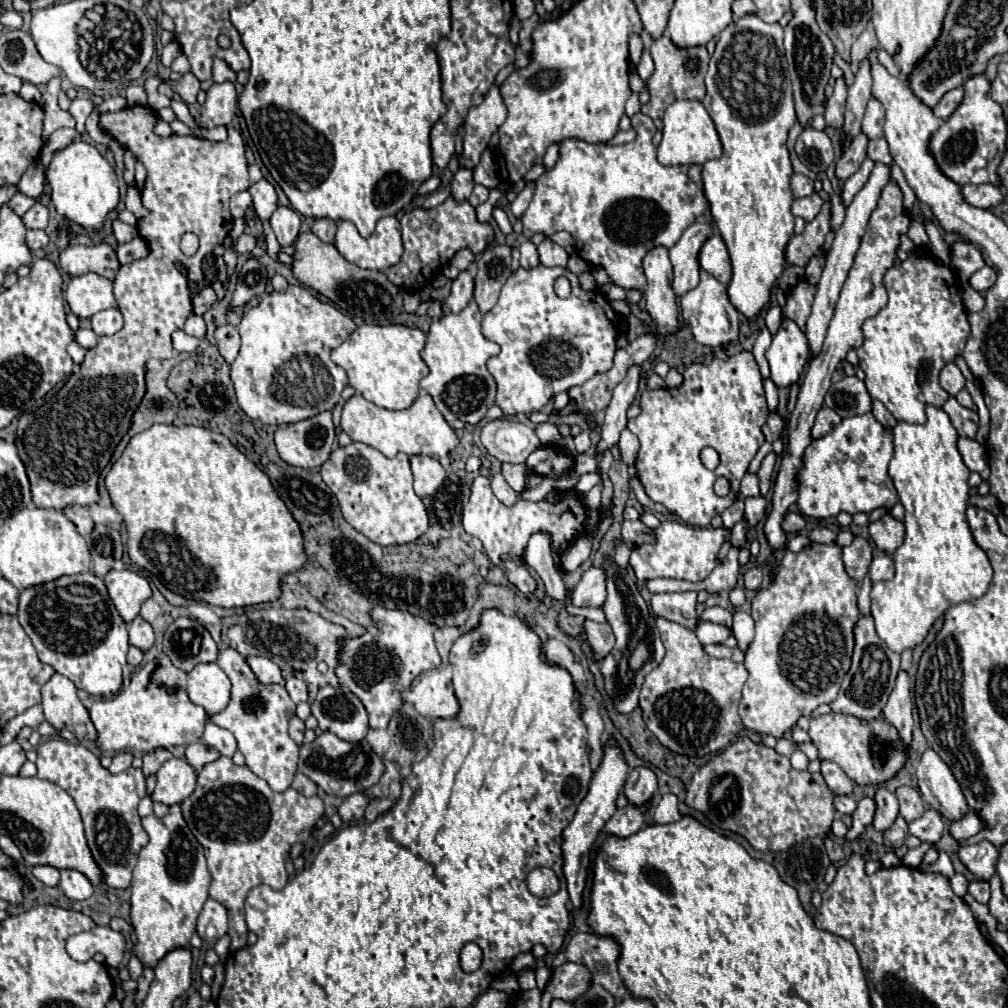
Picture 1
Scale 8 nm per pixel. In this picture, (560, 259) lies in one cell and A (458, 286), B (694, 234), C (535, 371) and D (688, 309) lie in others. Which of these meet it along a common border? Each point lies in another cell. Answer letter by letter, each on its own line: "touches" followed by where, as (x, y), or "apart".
A: apart
B: apart
C: touches (552, 266)
D: apart

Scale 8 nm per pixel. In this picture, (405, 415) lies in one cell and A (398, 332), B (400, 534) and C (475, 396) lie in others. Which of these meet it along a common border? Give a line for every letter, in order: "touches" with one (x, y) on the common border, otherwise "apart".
A: touches (385, 407)
B: touches (380, 451)
C: touches (436, 407)

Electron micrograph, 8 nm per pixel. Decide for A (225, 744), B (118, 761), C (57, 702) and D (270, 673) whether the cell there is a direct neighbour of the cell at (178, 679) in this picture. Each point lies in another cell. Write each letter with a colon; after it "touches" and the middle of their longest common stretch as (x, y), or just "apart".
A: touches (204, 730)
B: touches (125, 751)
C: touches (92, 723)
D: apart

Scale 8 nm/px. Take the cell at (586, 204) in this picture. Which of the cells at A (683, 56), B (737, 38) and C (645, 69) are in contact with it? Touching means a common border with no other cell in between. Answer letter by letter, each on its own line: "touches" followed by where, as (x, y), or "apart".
A: touches (648, 115)
B: touches (705, 196)
C: apart

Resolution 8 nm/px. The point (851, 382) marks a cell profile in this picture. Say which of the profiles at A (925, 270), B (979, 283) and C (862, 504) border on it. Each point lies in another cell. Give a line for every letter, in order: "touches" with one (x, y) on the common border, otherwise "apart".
A: touches (868, 391)
B: apart
C: touches (856, 415)

